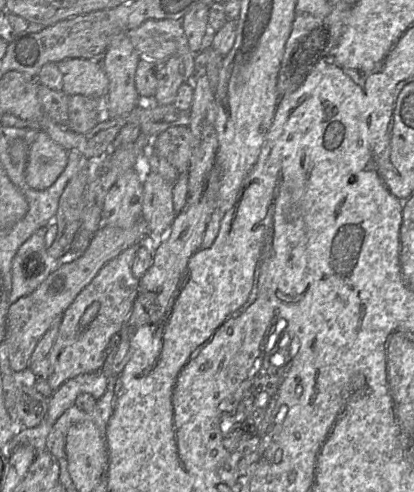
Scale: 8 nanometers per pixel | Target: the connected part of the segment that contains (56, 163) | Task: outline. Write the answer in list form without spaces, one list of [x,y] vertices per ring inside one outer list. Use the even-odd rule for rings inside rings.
[[[40,131],[29,146],[25,180],[32,189],[46,190],[56,182],[67,162],[68,151]]]

